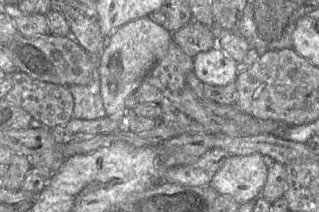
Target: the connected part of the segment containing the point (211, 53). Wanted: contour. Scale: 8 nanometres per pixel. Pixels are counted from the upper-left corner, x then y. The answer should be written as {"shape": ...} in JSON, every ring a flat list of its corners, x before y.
{"shape":[[219,47,198,53,193,58,193,73,207,85,226,86,235,83,237,62]]}

